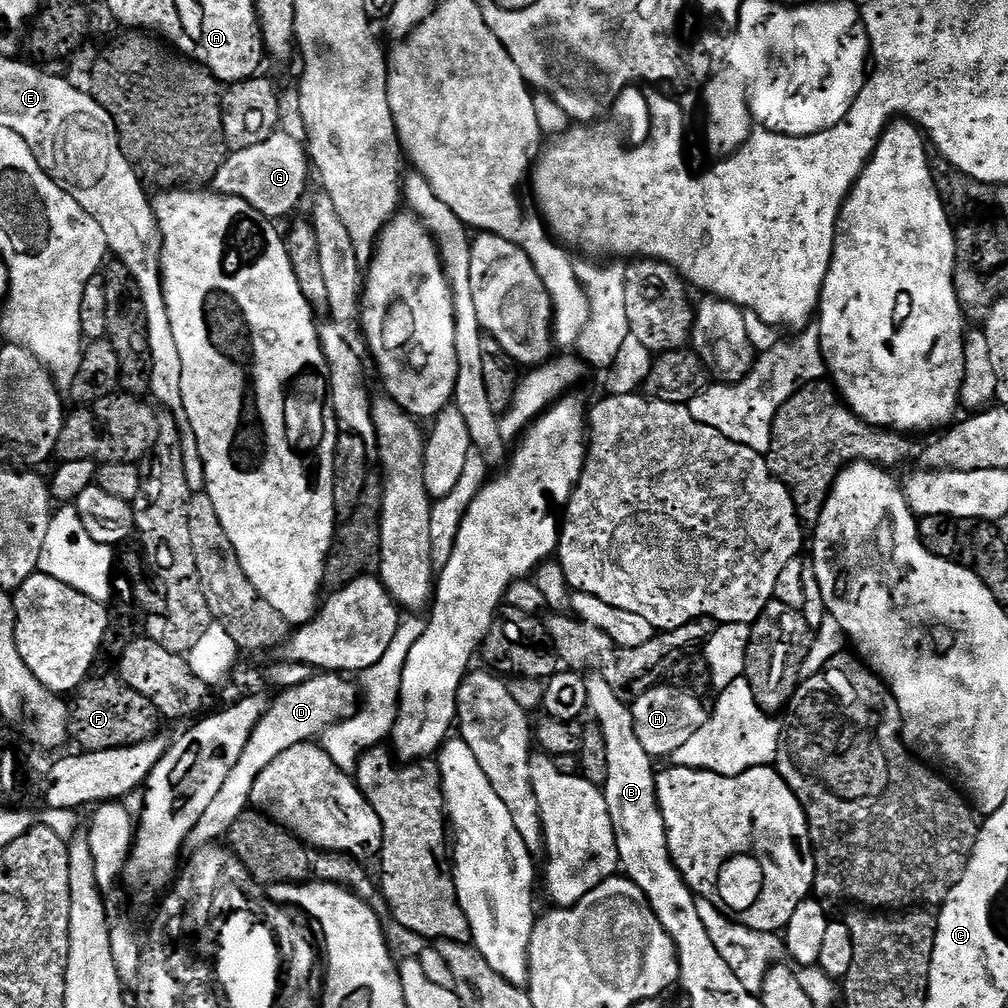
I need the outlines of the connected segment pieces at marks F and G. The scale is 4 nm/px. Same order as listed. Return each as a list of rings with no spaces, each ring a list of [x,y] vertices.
[[[116,674],[85,680],[70,700],[68,734],[73,741],[76,739],[77,749],[85,752],[141,744],[157,735],[159,724],[162,724],[162,717],[155,706],[136,690],[130,690]]]
[[[278,130],[266,138],[266,142],[258,142],[258,146],[229,154],[222,170],[216,172],[214,181],[215,191],[219,195],[242,198],[273,222],[280,222],[283,216],[290,215],[299,206],[308,188],[308,172],[310,176],[305,145],[284,131]]]

